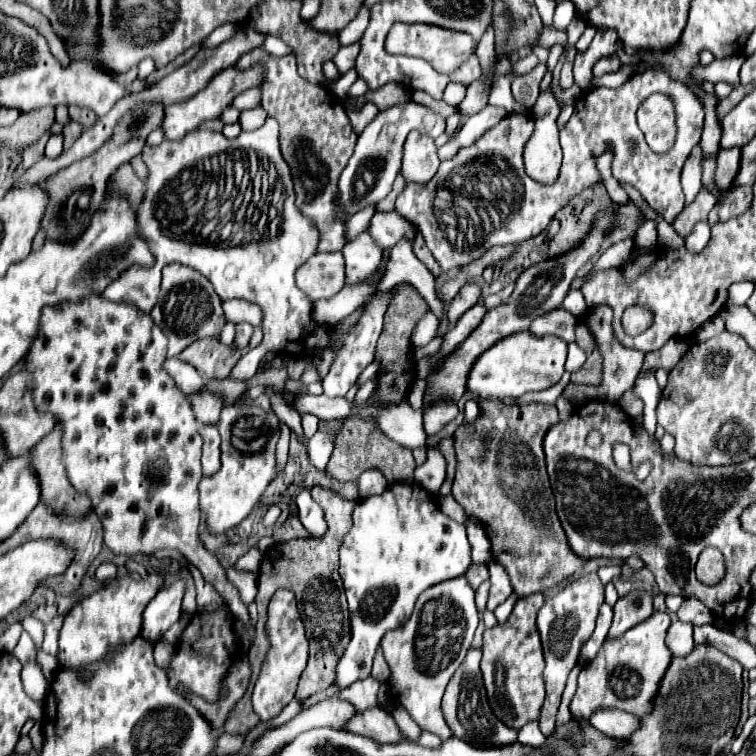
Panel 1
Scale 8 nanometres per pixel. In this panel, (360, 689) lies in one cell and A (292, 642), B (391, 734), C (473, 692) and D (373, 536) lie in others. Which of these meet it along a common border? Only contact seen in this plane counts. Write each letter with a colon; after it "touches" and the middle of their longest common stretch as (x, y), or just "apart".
A: apart
B: touches (367, 708)
C: apart
D: touches (355, 681)

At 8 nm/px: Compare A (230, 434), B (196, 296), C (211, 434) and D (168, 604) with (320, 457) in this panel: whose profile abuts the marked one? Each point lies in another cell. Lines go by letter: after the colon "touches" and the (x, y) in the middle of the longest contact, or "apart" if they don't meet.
A: apart
B: apart
C: apart
D: apart

